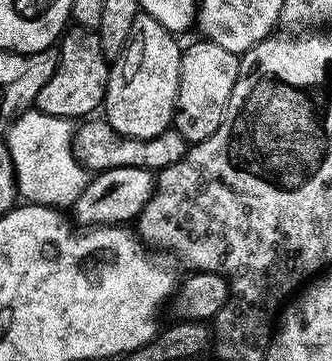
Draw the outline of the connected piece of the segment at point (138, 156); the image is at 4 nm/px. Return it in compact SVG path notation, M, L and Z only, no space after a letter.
M106 119L95 120L84 120L74 130L72 139L72 151L80 164L88 171L102 171L113 167L141 167L158 171L165 167L173 167L173 163L180 161L189 148L185 135L181 135L174 127L166 129L153 139L129 139L125 135L113 131L113 127L109 127Z

